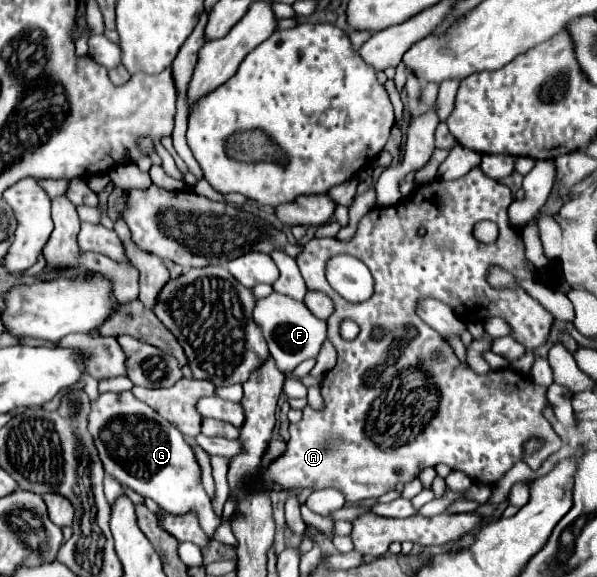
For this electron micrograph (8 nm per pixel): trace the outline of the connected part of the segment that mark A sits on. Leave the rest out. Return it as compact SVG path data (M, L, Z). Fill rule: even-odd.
M474 167L470 173L466 173L466 175L460 177L460 179L454 179L454 181L440 181L440 179L436 179L436 181L432 181L432 183L420 185L418 191L416 191L414 195L410 195L408 199L404 199L404 201L402 201L400 205L396 205L396 207L374 207L374 209L370 209L370 211L360 219L358 229L356 229L356 233L354 233L354 237L352 237L350 241L340 241L340 239L312 239L312 241L308 241L308 243L304 245L302 253L296 257L296 263L298 263L298 267L300 267L300 273L302 273L302 277L304 277L304 281L306 281L308 291L322 291L322 293L326 293L326 295L332 299L332 303L334 303L334 313L328 317L326 323L328 323L328 339L330 339L332 345L336 347L338 361L336 361L336 367L334 367L334 369L330 369L330 371L324 373L324 379L322 379L322 383L320 383L320 393L322 393L322 399L324 399L324 409L312 409L310 405L306 405L306 407L302 409L302 413L304 413L304 415L302 415L302 421L290 425L290 441L288 441L286 453L284 453L282 457L278 457L268 469L262 469L262 475L260 475L260 485L262 485L262 487L272 487L274 483L278 483L282 489L302 489L302 487L308 487L308 489L326 489L326 487L332 487L332 489L338 489L338 491L346 497L348 503L358 503L358 501L364 501L364 499L378 499L380 495L392 491L398 483L410 483L410 481L414 481L414 479L422 473L422 469L426 469L426 467L436 467L438 463L444 463L444 465L448 465L452 471L460 471L460 473L468 475L472 481L484 481L484 483L492 485L492 483L500 481L500 479L506 475L506 471L512 469L514 463L524 461L530 469L540 469L540 465L542 465L552 453L556 453L556 451L560 449L560 445L562 445L562 443L560 443L560 437L558 437L556 431L552 429L550 421L544 417L544 409L546 409L546 405L550 405L548 399L546 399L546 391L548 391L546 387L534 387L534 383L530 381L530 377L526 377L526 375L522 375L522 373L518 373L518 371L506 371L506 373L504 373L504 371L488 371L488 373L484 373L484 375L476 375L470 367L466 367L466 365L456 357L456 353L454 353L454 349L450 347L450 343L448 343L444 337L440 337L432 327L428 327L426 323L422 323L422 319L418 319L418 315L416 315L416 311L414 311L416 301L418 301L418 299L424 299L424 297L434 297L434 299L446 301L446 303L452 307L452 311L454 311L460 319L484 321L484 319L488 319L488 317L500 315L498 311L506 311L506 321L508 321L508 325L512 327L512 337L518 339L528 351L536 351L536 349L540 347L540 343L546 341L548 331L550 331L550 325L552 325L552 321L554 321L554 317L550 315L550 311L546 311L538 301L530 299L530 295L528 295L522 287L496 289L496 287L492 287L492 285L488 283L488 269L490 269L490 267L502 267L502 269L506 269L508 273L512 273L514 277L526 277L526 279L530 277L530 273L528 273L528 269L526 269L526 255L524 255L522 237L520 237L518 231L512 229L510 223L508 223L508 205L510 205L510 203L512 203L512 193L510 193L510 189L508 189L506 185L502 185L502 183L498 183L498 181L494 181L494 179L490 179L490 177L486 177L486 175L480 171L480 167ZM482 219L494 221L494 223L498 225L500 231L498 231L498 239L496 239L494 243L480 243L480 241L472 235L474 225L482 221ZM418 223L426 223L428 233L426 233L424 237L418 235ZM340 253L348 253L348 255L352 255L352 257L358 257L358 259L360 259L362 263L366 263L366 267L370 269L370 273L372 273L372 277L374 277L374 281L376 281L376 287L374 287L374 295L372 295L368 301L358 303L358 305L346 303L344 299L338 299L338 297L334 295L334 289L326 283L326 277L324 277L326 261L328 261L330 257L334 257L334 255L340 255ZM342 319L352 319L352 321L356 321L356 323L360 325L360 333L358 333L358 337L356 337L354 341L344 341L344 339L340 337L340 333L338 333L340 327L338 327L338 325L340 325ZM394 367L396 367L396 379L390 383L390 373L394 371ZM530 439L540 439L542 445L540 445L538 453L534 453L534 455L524 455L524 443L530 441Z

